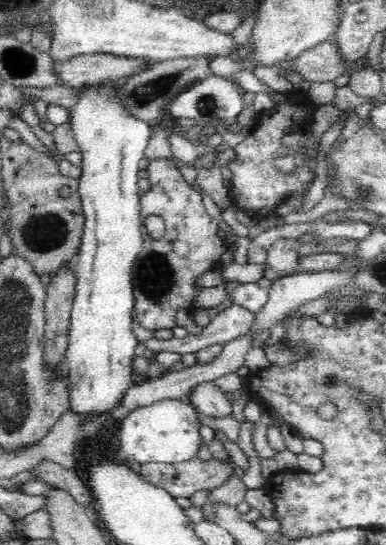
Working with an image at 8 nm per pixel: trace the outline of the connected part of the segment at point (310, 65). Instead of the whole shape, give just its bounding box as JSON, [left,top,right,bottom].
[283,39,366,82]

